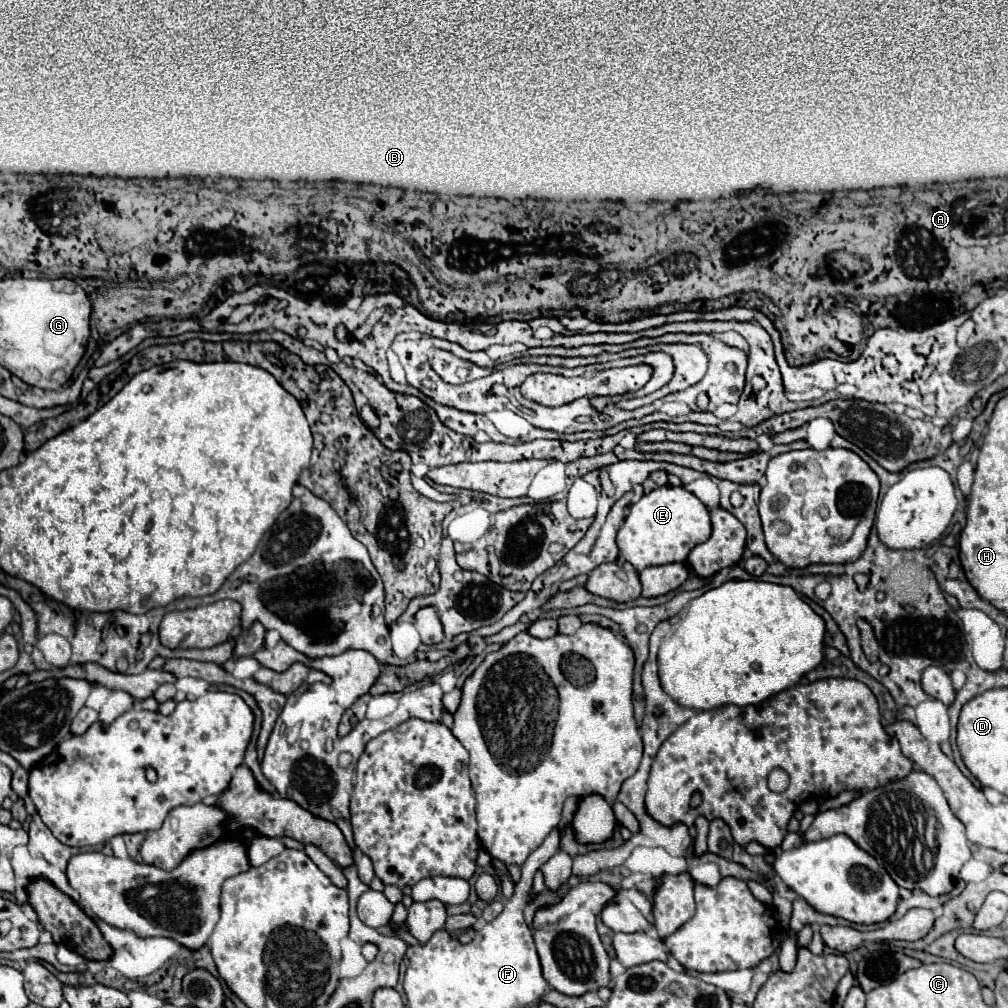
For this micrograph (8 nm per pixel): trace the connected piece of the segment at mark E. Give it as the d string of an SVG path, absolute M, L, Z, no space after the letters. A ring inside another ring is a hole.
M661 486L629 506L629 514L617 534L617 546L621 556L641 572L647 566L685 562L691 548L707 540L707 536L711 536L707 506L683 486Z

